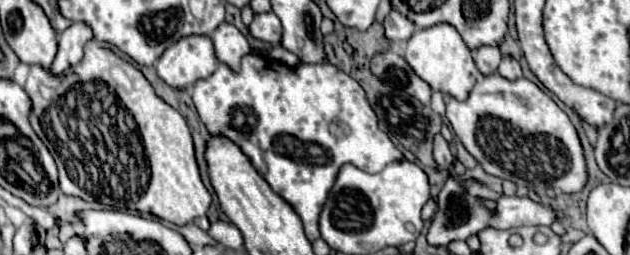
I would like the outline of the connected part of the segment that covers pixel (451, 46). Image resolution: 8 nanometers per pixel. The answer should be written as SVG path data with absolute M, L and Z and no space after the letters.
M438 24L428 30L416 30L408 40L404 58L408 66L416 72L416 76L420 76L432 90L438 90L444 96L462 100L466 98L466 94L470 94L470 90L476 84L478 68L472 60L472 52L460 38L456 28L450 24Z

